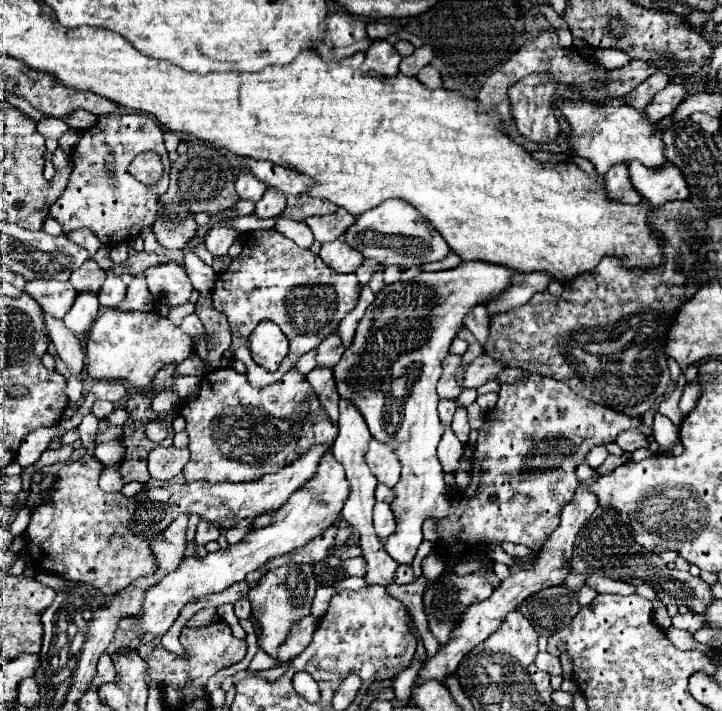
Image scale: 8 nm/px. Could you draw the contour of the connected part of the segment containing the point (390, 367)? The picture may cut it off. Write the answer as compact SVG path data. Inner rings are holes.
M472 260L472 262L462 262L460 266L456 266L452 270L422 272L420 278L416 278L416 280L394 282L394 284L384 286L376 294L376 300L366 308L362 320L358 322L358 328L356 328L350 348L346 348L340 362L332 368L340 398L352 402L362 412L370 434L378 442L390 446L402 464L402 476L400 476L398 484L394 486L396 498L390 504L394 518L396 518L396 532L392 536L388 536L388 540L384 542L384 550L398 564L412 564L416 550L422 542L424 520L428 520L432 516L444 516L450 506L450 498L446 494L446 484L444 484L444 472L442 472L440 460L436 456L436 446L442 438L442 422L436 412L436 406L438 406L436 382L442 374L440 364L446 358L450 344L456 338L458 330L464 326L464 316L478 304L486 302L488 298L496 298L496 296L504 294L506 288L510 286L510 278L514 274L516 272L508 266ZM402 374L408 374L406 398L394 398L392 382L396 378L400 378Z

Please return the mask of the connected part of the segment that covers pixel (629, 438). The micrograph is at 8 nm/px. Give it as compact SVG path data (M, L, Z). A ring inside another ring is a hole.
M626 430L626 432L620 432L620 436L616 438L616 444L624 450L624 452L634 452L636 448L640 446L648 446L646 442L646 436L642 436L638 430Z

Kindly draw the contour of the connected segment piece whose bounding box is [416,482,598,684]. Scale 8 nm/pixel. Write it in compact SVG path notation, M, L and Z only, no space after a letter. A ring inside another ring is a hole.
M580 482L574 498L562 508L562 520L560 520L560 526L546 538L546 542L542 544L540 550L536 550L536 558L532 560L530 568L526 570L518 570L518 572L512 572L506 580L500 582L500 586L494 590L494 594L490 598L486 598L484 602L478 602L478 604L472 604L468 610L466 610L466 616L462 618L462 624L458 624L458 628L454 628L454 636L450 636L450 644L446 644L446 648L440 646L438 654L428 658L418 674L418 684L422 684L424 680L442 680L442 676L448 676L450 672L456 670L456 666L460 664L460 660L464 658L464 654L468 654L474 646L478 646L482 640L486 640L492 632L496 632L500 628L500 624L504 622L506 614L514 612L528 596L544 590L544 588L550 588L550 586L558 586L564 576L570 572L566 568L570 556L572 556L572 546L574 546L574 538L578 534L578 530L582 528L582 524L592 516L592 512L596 510L598 506L598 498L596 494L592 494L588 490L586 484Z

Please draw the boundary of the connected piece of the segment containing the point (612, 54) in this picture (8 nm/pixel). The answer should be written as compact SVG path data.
M595 49L593 58L598 64L606 68L619 68L630 62L630 57L625 52L616 49Z

